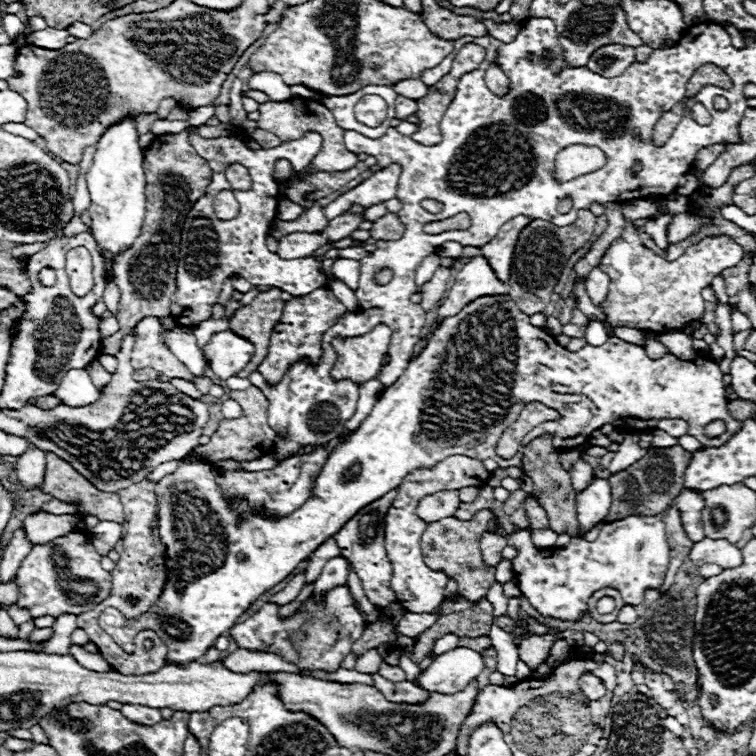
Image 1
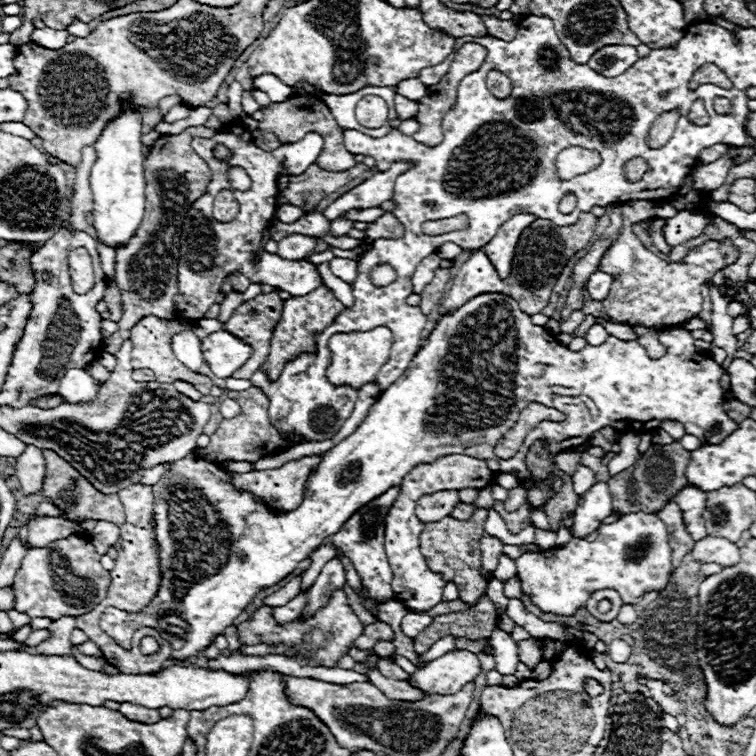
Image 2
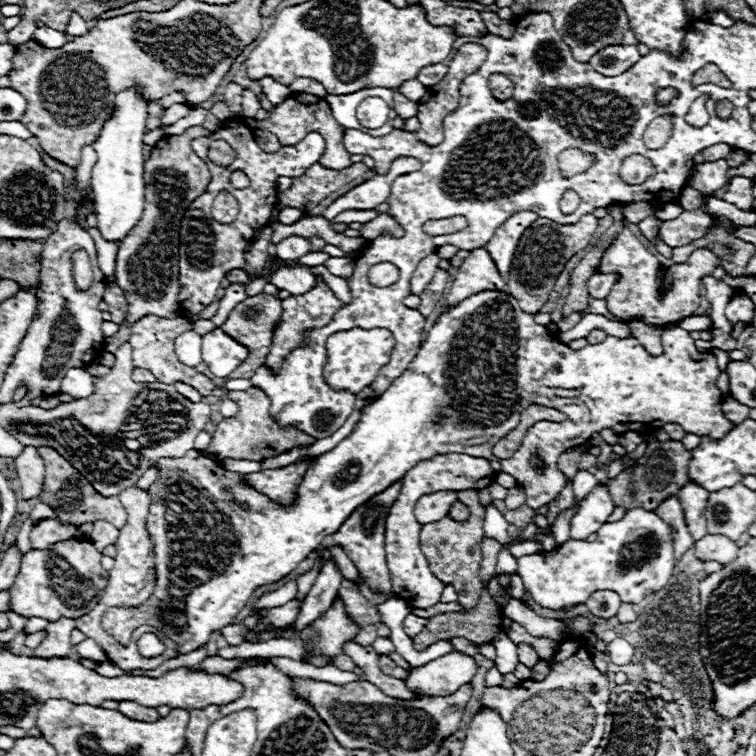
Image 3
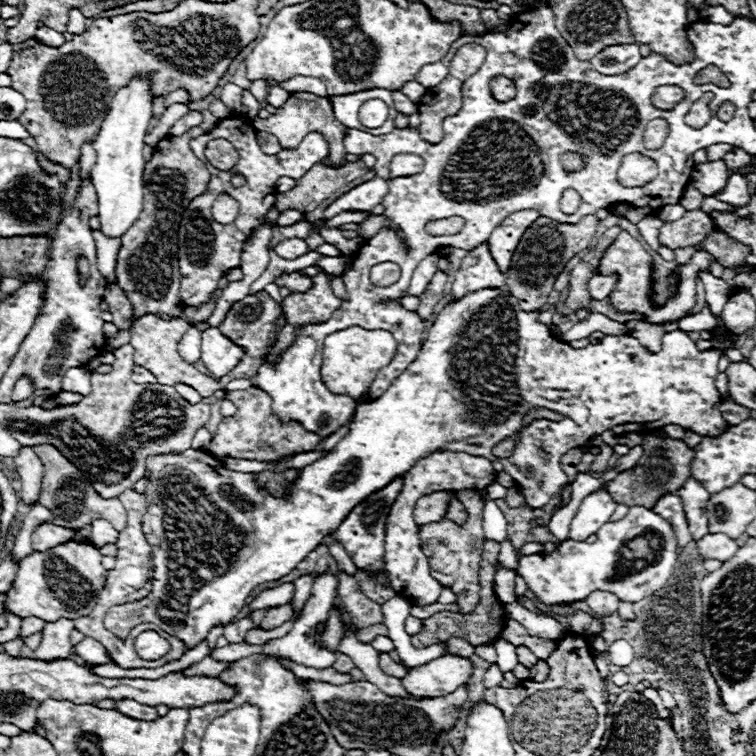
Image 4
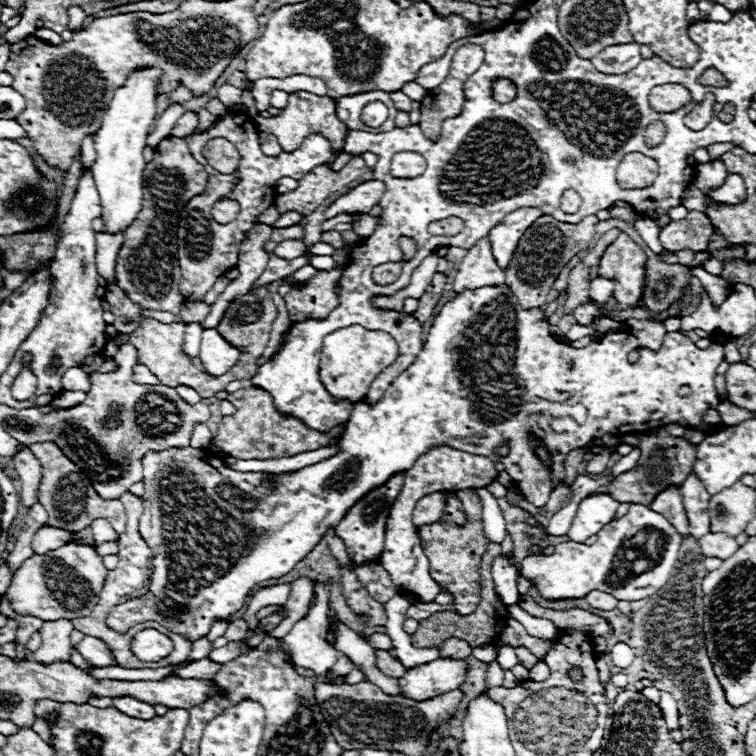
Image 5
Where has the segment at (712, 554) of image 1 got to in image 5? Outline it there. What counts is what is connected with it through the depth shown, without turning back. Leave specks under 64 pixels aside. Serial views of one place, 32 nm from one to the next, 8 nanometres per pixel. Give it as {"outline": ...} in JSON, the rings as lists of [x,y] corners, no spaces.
{"outline":[[[708,532],[698,540],[698,544],[700,544],[700,550],[704,556],[712,556],[712,558],[720,558],[720,560],[726,560],[738,548],[736,540],[724,532]]]}

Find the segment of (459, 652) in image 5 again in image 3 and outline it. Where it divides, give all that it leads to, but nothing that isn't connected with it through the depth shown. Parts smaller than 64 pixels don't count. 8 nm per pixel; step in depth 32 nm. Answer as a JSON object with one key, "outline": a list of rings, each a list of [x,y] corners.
{"outline":[[[452,638],[452,646],[453,651],[462,652],[464,654],[468,654],[470,656],[473,656],[475,654],[478,654],[478,644],[474,644],[465,638]]]}

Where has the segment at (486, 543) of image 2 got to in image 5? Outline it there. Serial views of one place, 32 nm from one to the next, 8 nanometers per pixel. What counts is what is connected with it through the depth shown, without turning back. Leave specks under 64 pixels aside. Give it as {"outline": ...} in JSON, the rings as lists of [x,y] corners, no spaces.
{"outline":[[[488,542],[488,548],[486,548],[484,560],[482,560],[482,568],[480,568],[482,600],[480,600],[476,612],[472,612],[472,614],[468,614],[468,616],[460,616],[460,614],[456,614],[456,612],[436,612],[436,614],[432,614],[430,618],[420,620],[420,628],[416,630],[416,634],[410,636],[412,646],[416,646],[416,648],[430,648],[430,646],[442,644],[444,640],[448,640],[448,638],[452,638],[452,636],[466,640],[472,648],[484,646],[484,644],[494,644],[494,642],[498,640],[500,632],[502,632],[504,626],[506,626],[506,620],[510,618],[506,606],[500,602],[500,598],[498,598],[498,594],[496,594],[496,590],[494,590],[492,572],[490,572],[490,570],[492,570],[492,564],[494,564],[494,560],[500,556],[500,552],[502,552],[500,544]]]}

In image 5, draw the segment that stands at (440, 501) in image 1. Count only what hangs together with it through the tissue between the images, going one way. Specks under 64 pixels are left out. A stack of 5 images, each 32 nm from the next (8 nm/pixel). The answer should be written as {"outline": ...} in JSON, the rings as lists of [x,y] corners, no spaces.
{"outline":[[[434,492],[432,496],[424,496],[418,500],[416,508],[414,508],[414,522],[416,526],[424,526],[424,524],[432,524],[438,522],[444,514],[444,492]]]}

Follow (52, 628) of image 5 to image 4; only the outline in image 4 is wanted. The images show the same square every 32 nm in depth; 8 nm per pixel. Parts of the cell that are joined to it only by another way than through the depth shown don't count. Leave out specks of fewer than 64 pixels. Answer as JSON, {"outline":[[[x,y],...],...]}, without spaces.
{"outline":[[[60,618],[56,622],[48,622],[42,628],[42,644],[34,651],[23,651],[26,646],[21,638],[16,638],[18,656],[38,658],[38,660],[64,660],[72,654],[70,632],[74,630],[74,622],[68,618]]]}

